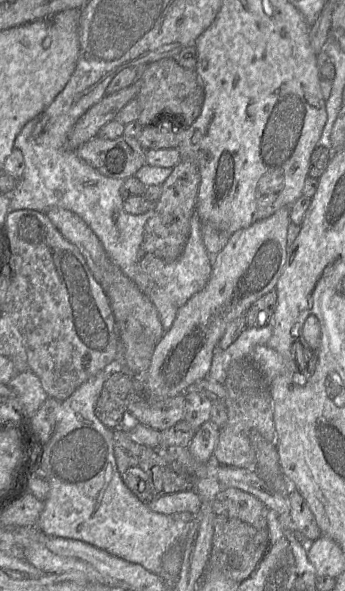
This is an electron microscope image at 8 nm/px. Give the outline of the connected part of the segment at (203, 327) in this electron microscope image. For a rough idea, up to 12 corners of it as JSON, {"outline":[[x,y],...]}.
{"outline":[[290,206],[231,234],[145,373],[154,399],[207,377],[227,325],[276,288]]}

